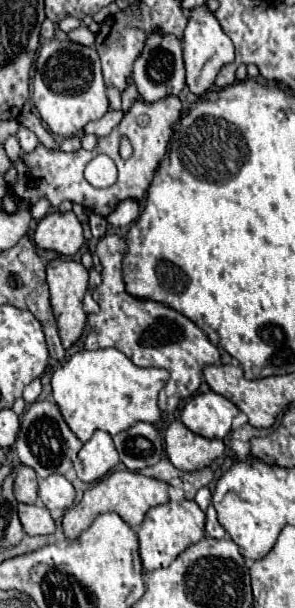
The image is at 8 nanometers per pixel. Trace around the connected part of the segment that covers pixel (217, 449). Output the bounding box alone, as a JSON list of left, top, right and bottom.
[165,420,225,472]

